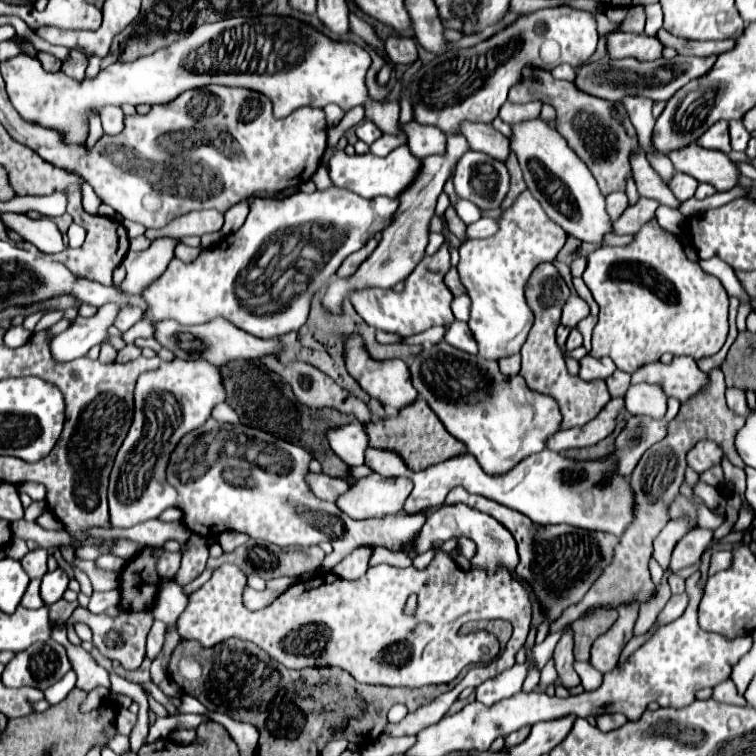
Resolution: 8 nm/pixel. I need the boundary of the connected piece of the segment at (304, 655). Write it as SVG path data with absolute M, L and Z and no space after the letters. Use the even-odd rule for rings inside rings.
M440 553L424 571L414 567L398 569L390 565L376 565L370 567L358 581L346 581L334 573L318 575L322 577L294 583L268 607L250 611L242 603L242 595L248 585L246 575L236 565L222 565L214 571L208 583L190 595L190 605L182 617L178 617L174 629L180 637L194 639L204 649L210 649L230 637L238 637L258 645L274 661L288 669L340 667L358 683L388 687L418 689L424 685L450 683L458 677L464 665L490 661L488 667L474 667L466 673L466 677L452 691L436 697L428 705L422 705L414 713L408 713L408 717L400 723L390 723L386 727L386 735L394 737L416 735L438 723L458 699L462 689L478 687L486 679L512 667L514 655L528 637L532 613L528 591L516 575L506 573L506 569L500 569L494 577L484 571L462 571L448 555ZM410 593L418 595L418 607L412 615L406 615L404 605ZM484 619L507 620L514 627L504 655L496 659L494 637L490 633L478 631L466 637L456 633L464 623ZM302 625L306 625L306 633L302 633Z

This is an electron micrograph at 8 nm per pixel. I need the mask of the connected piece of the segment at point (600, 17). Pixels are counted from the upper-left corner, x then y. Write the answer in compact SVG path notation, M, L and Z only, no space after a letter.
M605 13L596 14L594 15L596 21L597 21L597 30L599 35L603 35L605 33L614 32L618 26L619 23L613 23L611 22Z

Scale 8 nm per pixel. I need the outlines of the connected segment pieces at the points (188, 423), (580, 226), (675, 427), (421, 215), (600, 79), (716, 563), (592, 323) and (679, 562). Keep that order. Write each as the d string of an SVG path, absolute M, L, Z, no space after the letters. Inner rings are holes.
M174 359L172 363L162 363L156 371L142 373L134 389L134 421L110 475L108 503L112 527L134 527L156 519L164 509L176 505L178 491L166 481L170 455L182 437L200 429L212 415L212 409L224 401L226 389L222 385L222 373L208 361ZM144 437L154 443L140 443Z
M542 119L512 125L512 133L510 147L518 155L528 189L538 199L546 215L566 229L568 235L586 243L604 245L604 235L614 231L614 221L606 211L606 195L600 191L584 161L566 145L560 133Z
M712 369L710 371L710 389L706 389L706 393L702 393L702 397L696 397L694 401L682 403L680 413L668 423L666 437L662 441L658 441L656 445L652 445L638 461L638 465L630 477L634 491L638 493L638 517L634 519L634 525L630 525L630 529L626 529L626 533L622 535L620 545L618 545L618 553L614 557L614 565L610 565L610 569L606 569L606 573L602 573L602 581L598 581L598 585L594 585L594 589L590 589L590 593L586 593L584 601L580 601L578 605L574 605L566 613L562 613L562 617L558 621L554 621L554 625L550 627L550 633L564 629L568 623L574 623L582 615L582 609L586 609L586 605L600 603L600 605L610 605L612 609L618 609L620 605L628 605L628 603L642 605L650 597L654 597L656 585L652 583L650 571L648 571L648 561L652 555L652 541L660 533L660 529L666 525L666 505L670 503L670 497L674 497L674 493L678 493L680 483L684 481L688 449L692 449L700 439L718 441L718 445L722 445L722 451L730 457L730 461L736 467L744 469L746 463L742 461L742 457L738 455L738 451L734 447L736 433L738 433L738 429L744 427L744 423L746 423L744 417L730 413L730 409L726 407L724 373L720 369Z
M452 133L448 135L448 151L444 155L430 155L420 159L422 167L418 169L414 181L398 195L398 209L392 217L392 223L382 231L382 239L378 243L378 247L374 249L374 253L358 267L358 271L350 277L336 277L330 281L324 297L322 297L322 305L326 309L328 315L342 315L344 313L344 299L358 289L366 289L366 287L382 287L382 289L392 289L398 281L402 281L404 277L408 277L414 267L424 259L426 255L426 245L428 245L428 235L430 235L430 221L436 213L436 201L438 195L442 193L442 187L446 183L446 179L450 177L450 171L454 169L458 157L462 157L462 153L466 153L470 147L466 145L466 139L460 133Z
M682 55L674 59L662 59L662 61L650 61L650 63L636 61L634 57L602 59L602 61L580 67L576 85L578 89L608 101L620 101L624 95L634 95L634 93L646 93L646 97L654 97L654 101L668 101L688 81L706 75L714 65L714 61L716 57L682 57Z
M732 551L714 553L714 555L712 555L712 561L710 561L710 575L728 569L728 567L732 565L732 561L734 561L734 553L732 553Z
M588 315L586 319L582 319L578 325L576 325L576 329L584 335L584 347L590 351L590 347L592 347L592 329L596 327L596 323L598 323L598 317L592 317L592 315Z
M696 527L692 533L686 533L678 541L678 545L674 547L670 569L672 571L680 571L684 567L690 567L690 565L698 563L700 555L710 545L710 541L712 541L712 531L708 531L708 529Z

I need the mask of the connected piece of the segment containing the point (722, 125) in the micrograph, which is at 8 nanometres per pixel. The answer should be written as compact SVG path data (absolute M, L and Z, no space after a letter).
M718 121L718 125L712 125L696 143L704 149L716 149L728 155L732 151L728 137L728 121Z

